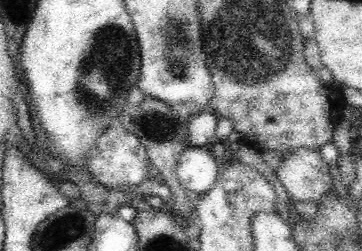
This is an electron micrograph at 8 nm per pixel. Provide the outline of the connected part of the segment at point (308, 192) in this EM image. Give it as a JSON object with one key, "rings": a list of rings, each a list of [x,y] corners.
{"rings":[[[300,146],[284,155],[275,174],[286,187],[291,204],[318,204],[318,200],[330,192],[335,170],[326,165],[319,150]]]}

